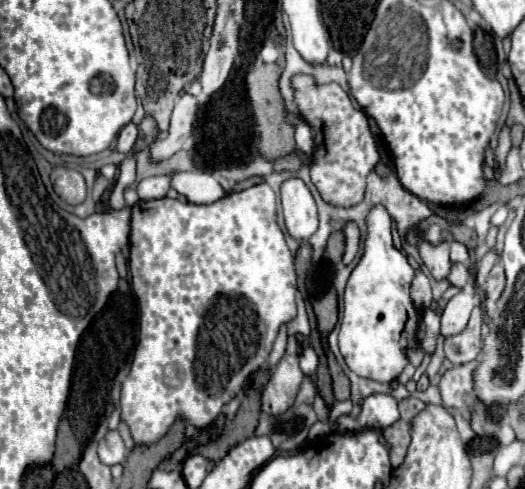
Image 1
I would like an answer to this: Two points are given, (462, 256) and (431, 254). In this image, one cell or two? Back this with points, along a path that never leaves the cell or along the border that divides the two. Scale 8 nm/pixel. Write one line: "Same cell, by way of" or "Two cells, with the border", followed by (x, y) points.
Two cells, with the border (450, 239), (451, 249), (449, 252), (449, 256), (450, 261), (453, 264)

